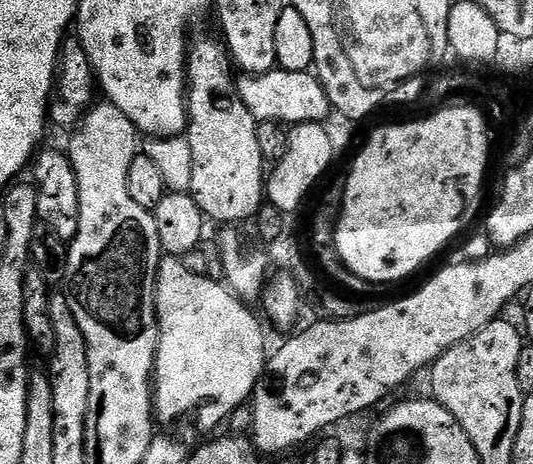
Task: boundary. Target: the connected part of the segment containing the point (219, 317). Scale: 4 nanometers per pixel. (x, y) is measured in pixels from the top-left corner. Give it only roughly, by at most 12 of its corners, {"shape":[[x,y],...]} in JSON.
{"shape":[[163,256],[159,422],[253,398],[266,333],[221,280]]}

